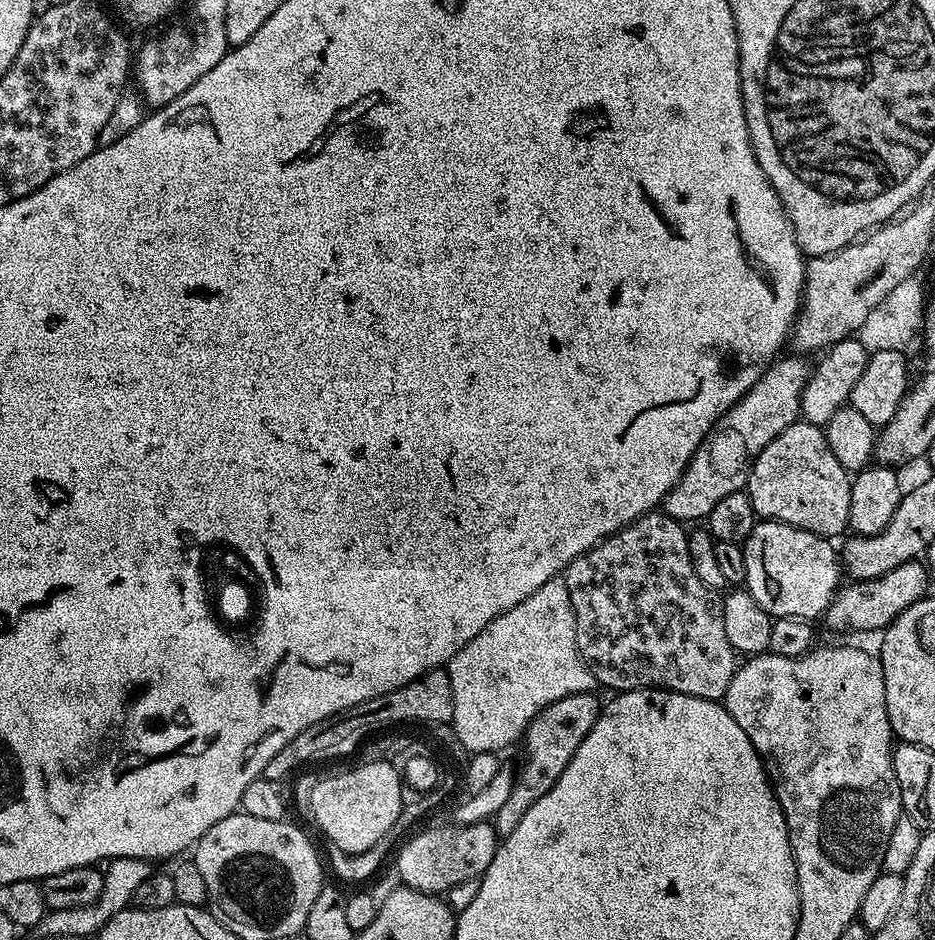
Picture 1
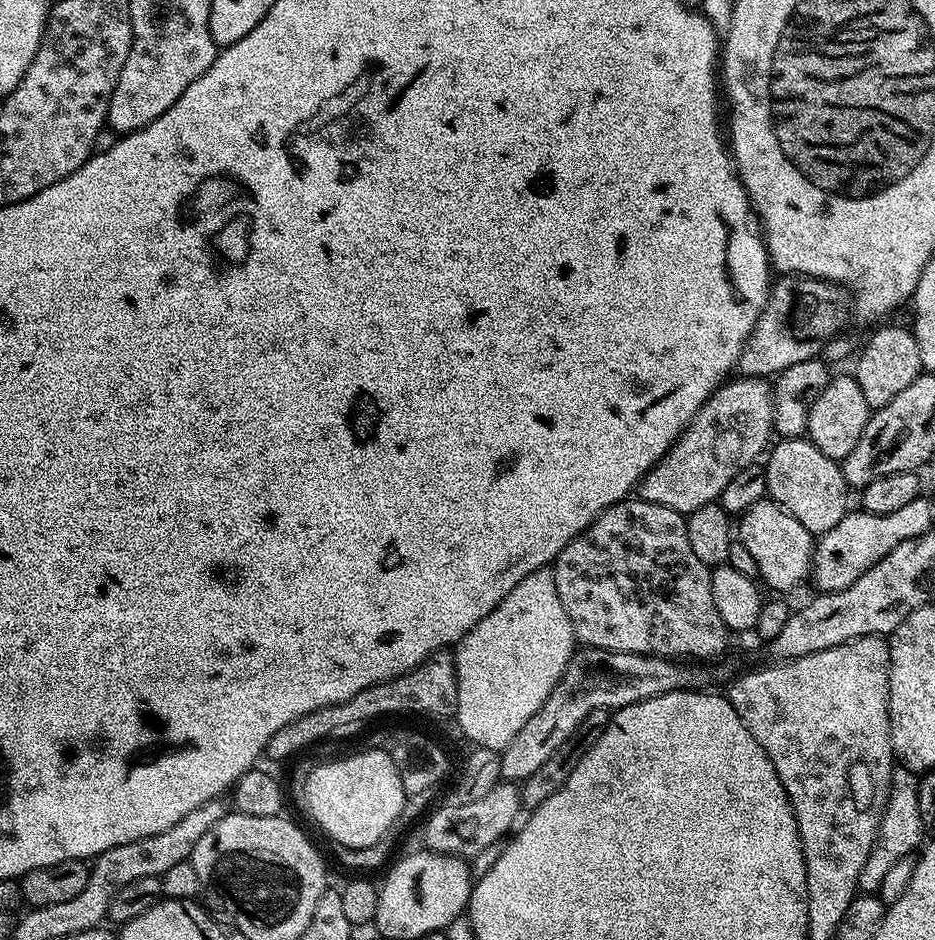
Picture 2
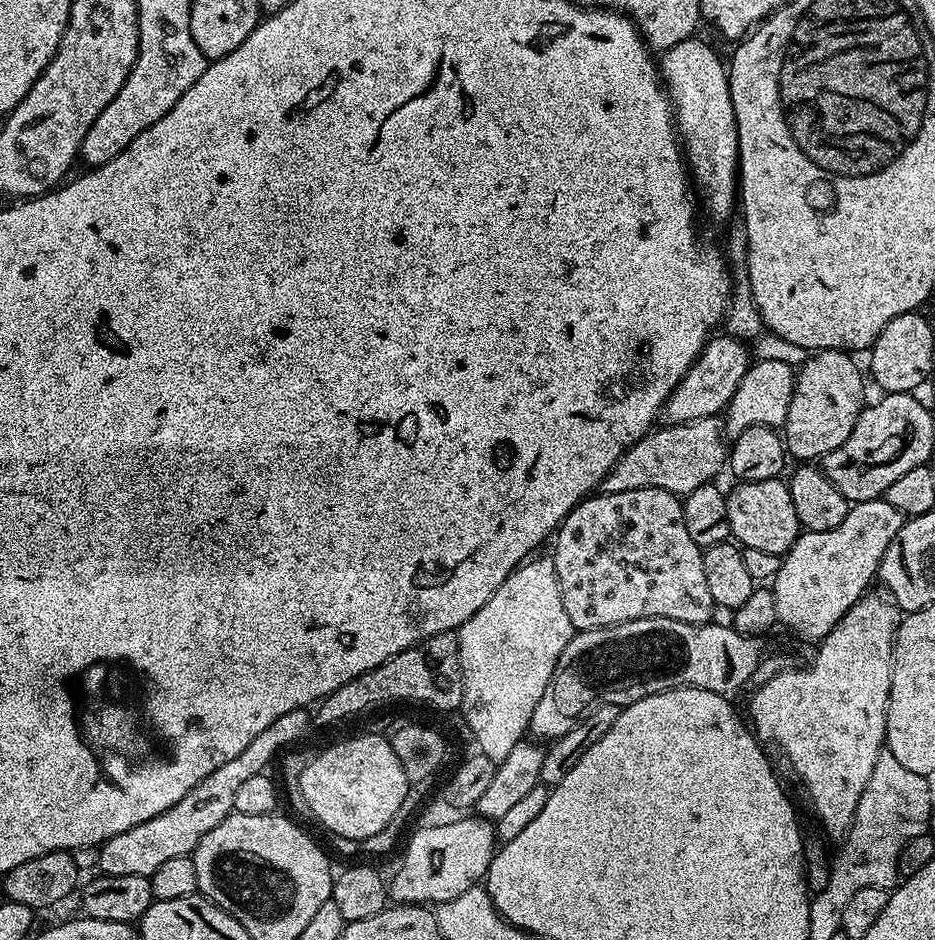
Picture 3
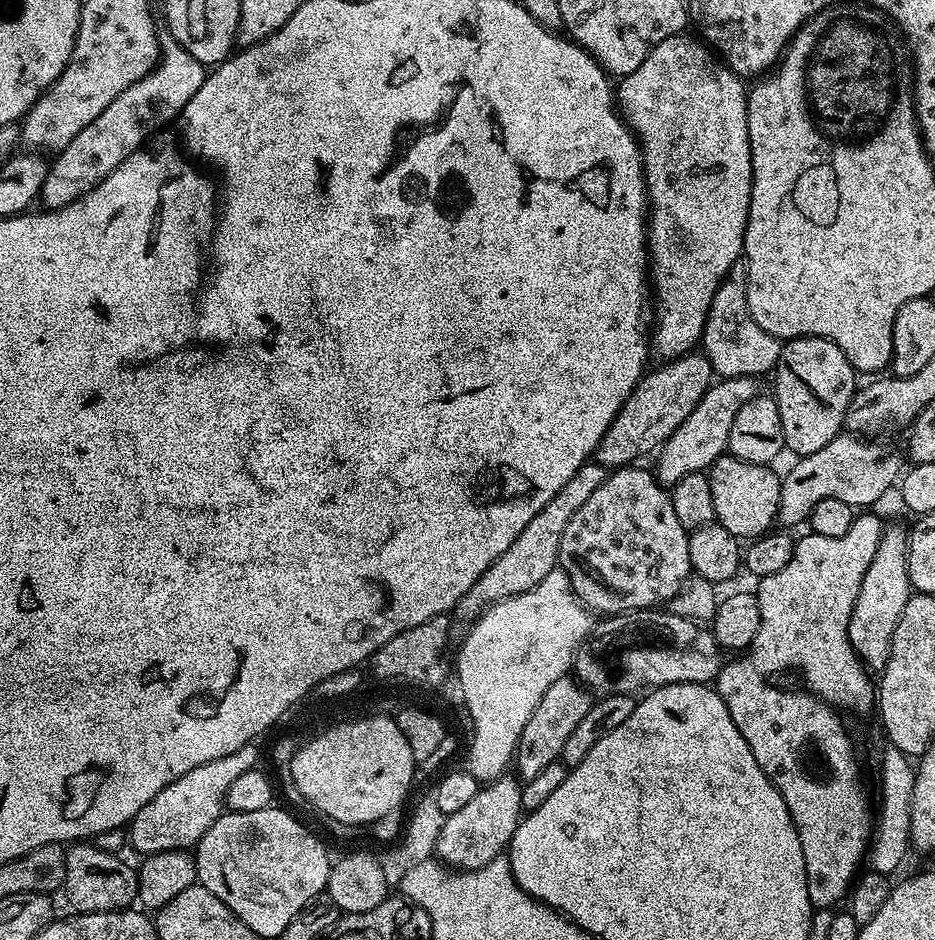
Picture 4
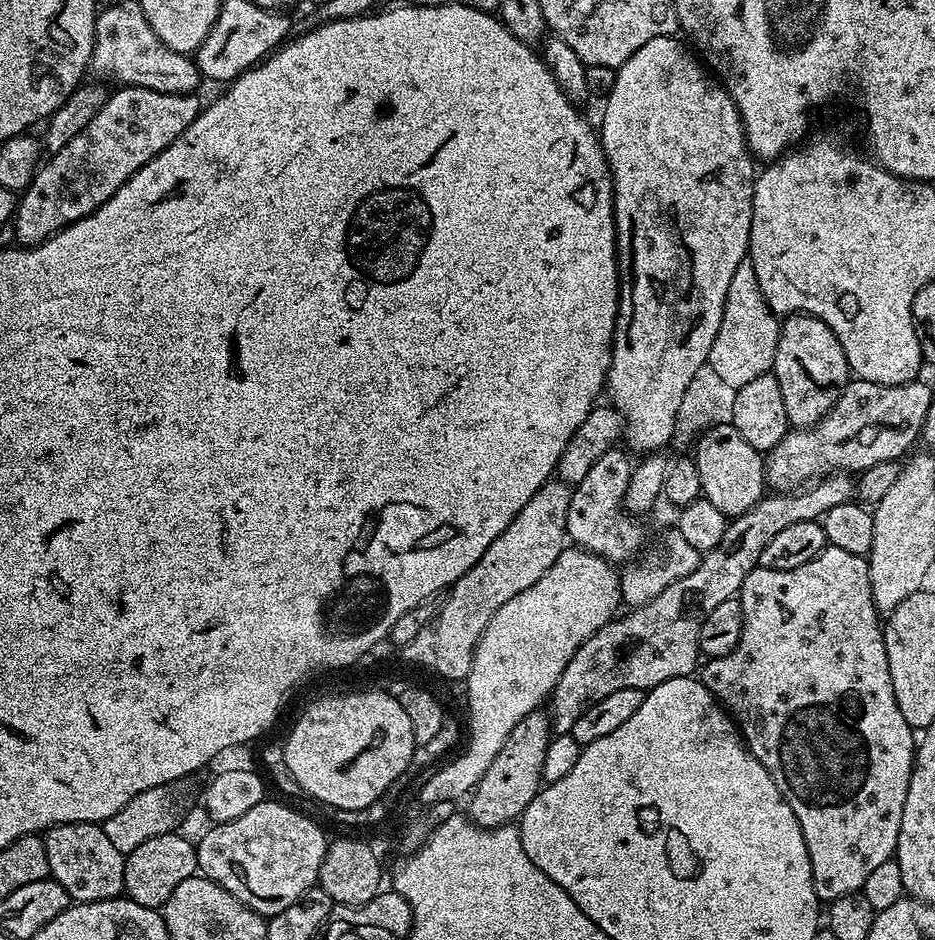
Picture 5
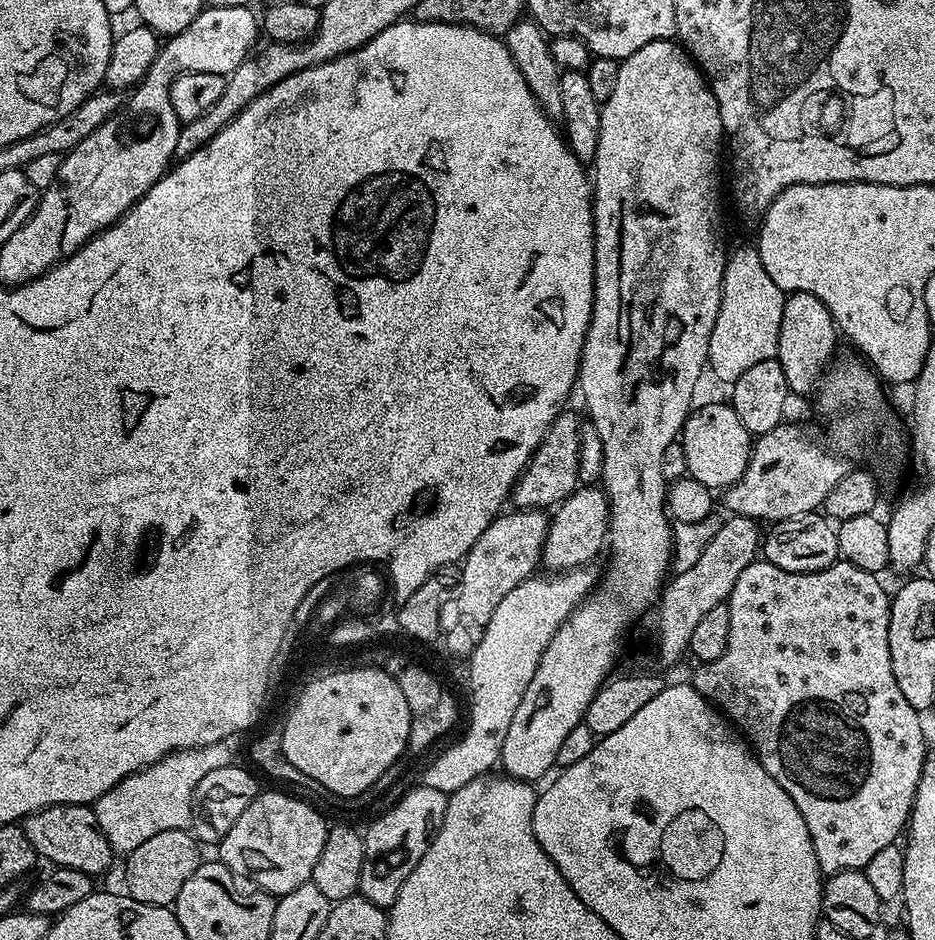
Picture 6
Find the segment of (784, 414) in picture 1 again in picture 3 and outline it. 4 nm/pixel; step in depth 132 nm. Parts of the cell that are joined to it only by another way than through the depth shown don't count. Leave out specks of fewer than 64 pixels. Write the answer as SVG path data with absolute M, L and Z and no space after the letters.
M707 416L685 424L668 424L663 427L647 432L641 440L624 450L620 461L601 482L600 492L657 488L683 498L690 494L690 490L698 490L698 486L713 483L717 479L716 475L725 471L730 448L717 417Z

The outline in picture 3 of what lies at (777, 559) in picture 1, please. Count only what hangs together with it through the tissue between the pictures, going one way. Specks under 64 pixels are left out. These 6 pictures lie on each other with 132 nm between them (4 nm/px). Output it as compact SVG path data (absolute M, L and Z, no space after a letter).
M777 478L762 482L740 482L735 486L737 488L733 492L727 493L731 539L744 548L764 550L766 554L783 557L802 531L787 483Z

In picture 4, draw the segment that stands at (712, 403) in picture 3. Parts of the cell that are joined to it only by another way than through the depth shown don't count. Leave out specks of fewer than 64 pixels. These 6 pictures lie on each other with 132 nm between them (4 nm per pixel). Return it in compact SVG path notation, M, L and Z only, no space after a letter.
M704 354L696 355L675 357L665 363L668 364L665 368L641 376L636 389L632 391L630 398L626 398L614 422L610 422L602 442L596 447L595 463L609 470L635 465L639 456L651 457L667 442L670 434L674 434L674 430L678 430L678 426L686 422L686 414L690 414L690 410L698 406L698 402L714 382L711 362Z

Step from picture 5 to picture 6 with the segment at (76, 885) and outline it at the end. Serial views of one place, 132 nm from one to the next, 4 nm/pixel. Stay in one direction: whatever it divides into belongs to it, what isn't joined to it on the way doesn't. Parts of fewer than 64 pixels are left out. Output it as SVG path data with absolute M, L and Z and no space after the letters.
M55 804L25 816L22 827L30 846L34 846L37 857L49 860L49 865L58 868L82 870L91 876L98 876L114 860L107 838L96 822L94 809L87 804Z

